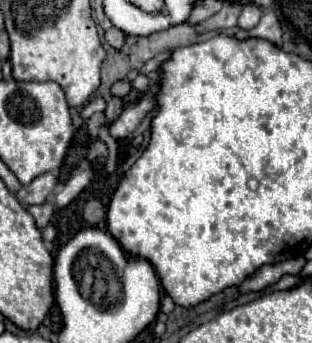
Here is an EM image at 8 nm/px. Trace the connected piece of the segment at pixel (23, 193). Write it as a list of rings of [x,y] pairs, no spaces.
[[[46,172],[46,174],[40,174],[38,178],[34,178],[28,186],[20,186],[16,196],[24,204],[42,204],[46,200],[46,196],[54,190],[54,186],[56,186],[56,178]]]

